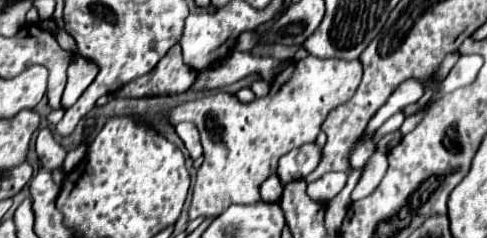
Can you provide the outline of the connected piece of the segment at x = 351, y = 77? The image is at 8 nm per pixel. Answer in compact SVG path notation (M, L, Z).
M308 55L306 59L290 63L282 73L278 73L266 97L242 103L236 99L236 95L222 91L218 95L192 101L192 105L176 107L170 115L170 123L194 123L200 131L200 141L204 147L204 163L198 169L192 191L188 213L190 221L196 217L214 219L234 203L246 205L258 201L258 189L264 179L276 173L278 159L292 149L314 143L326 115L334 107L354 97L360 79L362 63L358 59L318 59Z

